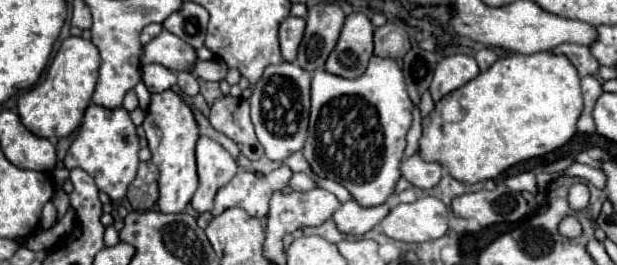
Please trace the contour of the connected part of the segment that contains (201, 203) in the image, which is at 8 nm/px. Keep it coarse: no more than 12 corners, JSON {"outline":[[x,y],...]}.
{"outline":[[207,136],[197,140],[199,188],[191,206],[201,214],[239,166]]}

